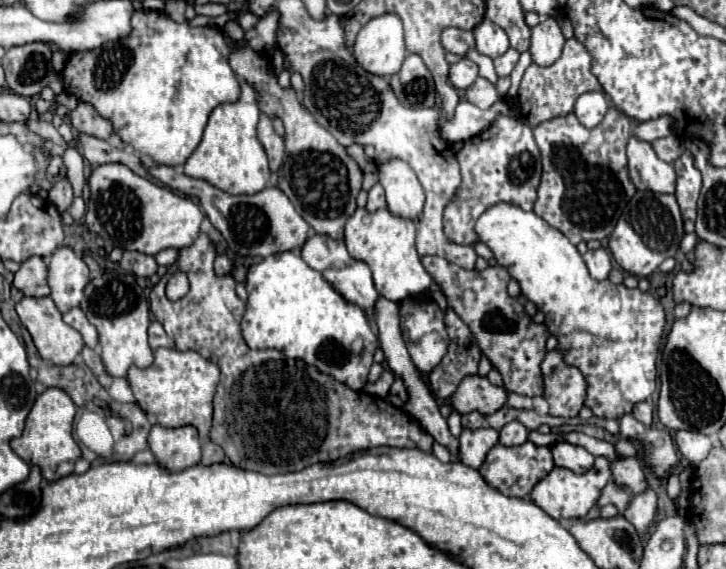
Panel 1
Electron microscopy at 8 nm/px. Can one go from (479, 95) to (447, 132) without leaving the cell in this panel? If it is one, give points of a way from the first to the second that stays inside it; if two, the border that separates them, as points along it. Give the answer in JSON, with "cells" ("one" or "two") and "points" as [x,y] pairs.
{"cells":"two","points":[[462,97],[483,110],[488,110],[491,106],[502,100]]}

